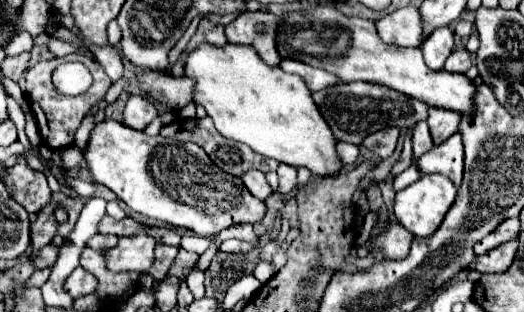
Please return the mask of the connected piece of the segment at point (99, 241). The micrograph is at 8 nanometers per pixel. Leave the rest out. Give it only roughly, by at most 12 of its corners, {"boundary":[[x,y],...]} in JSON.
{"boundary":[[95,234],[87,246],[109,250],[117,244],[115,234]]}

